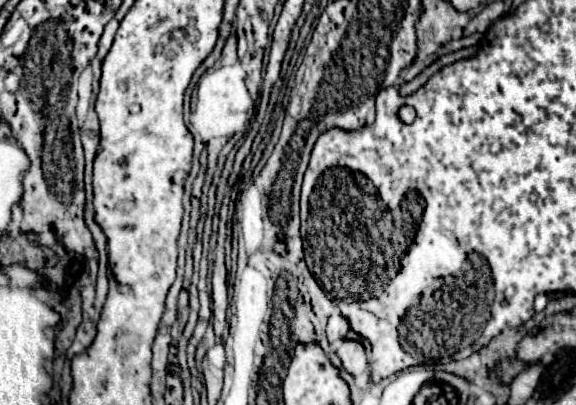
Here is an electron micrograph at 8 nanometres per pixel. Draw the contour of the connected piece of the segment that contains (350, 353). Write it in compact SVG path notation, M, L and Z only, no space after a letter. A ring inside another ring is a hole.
M341 340L341 344L337 346L337 354L343 362L343 368L347 372L351 372L355 378L359 378L361 374L367 372L369 364L367 364L367 350L359 340Z

